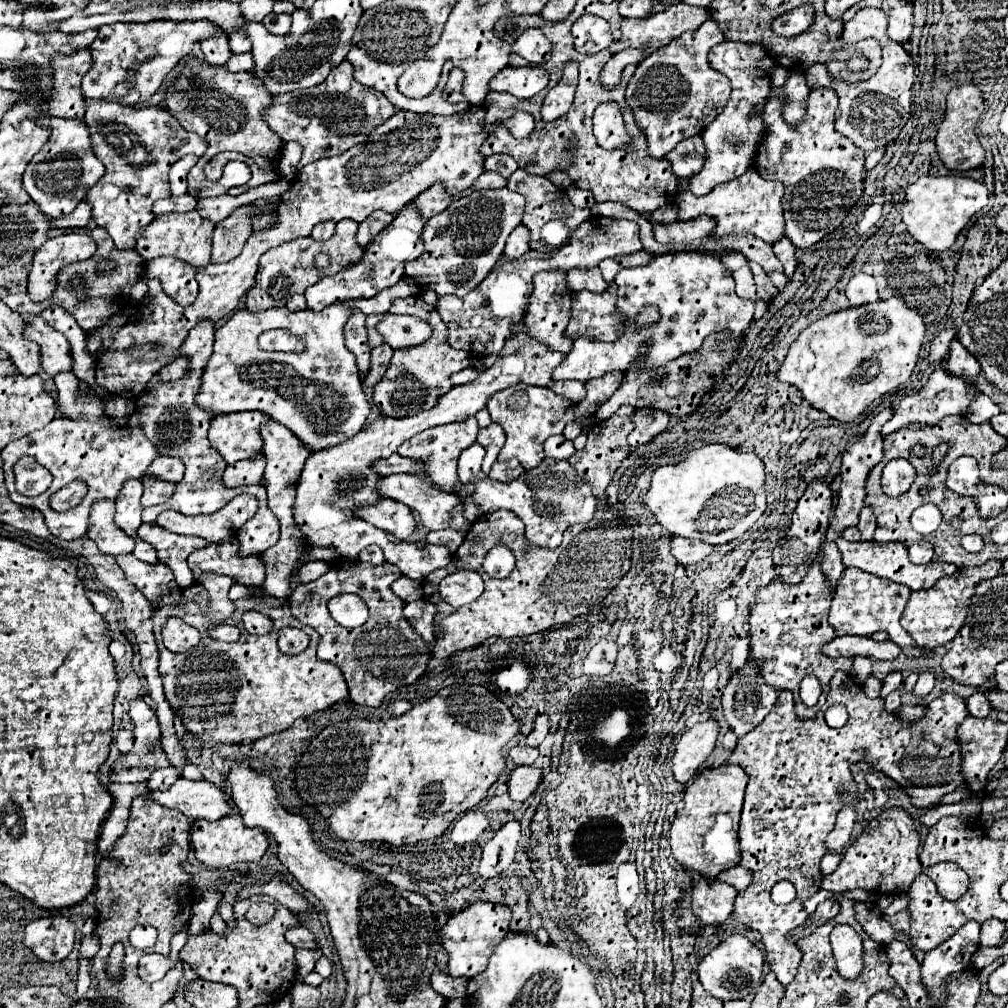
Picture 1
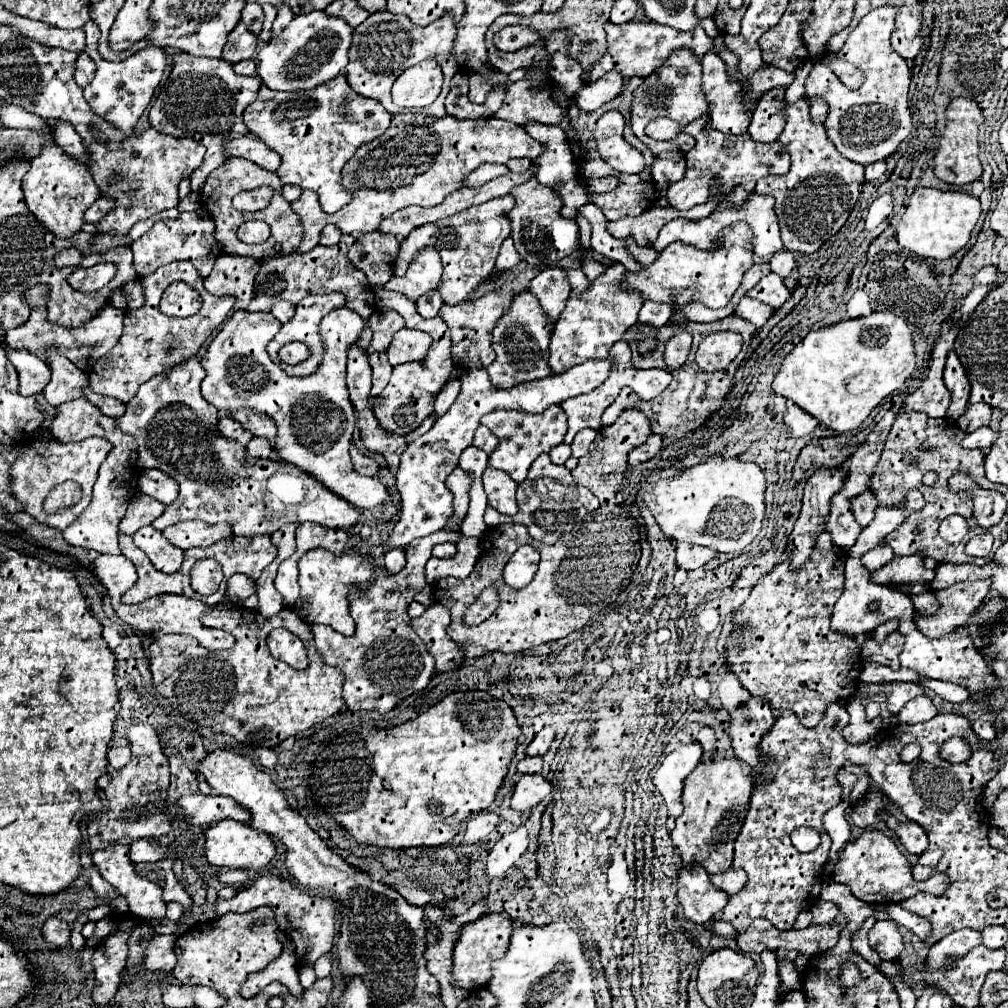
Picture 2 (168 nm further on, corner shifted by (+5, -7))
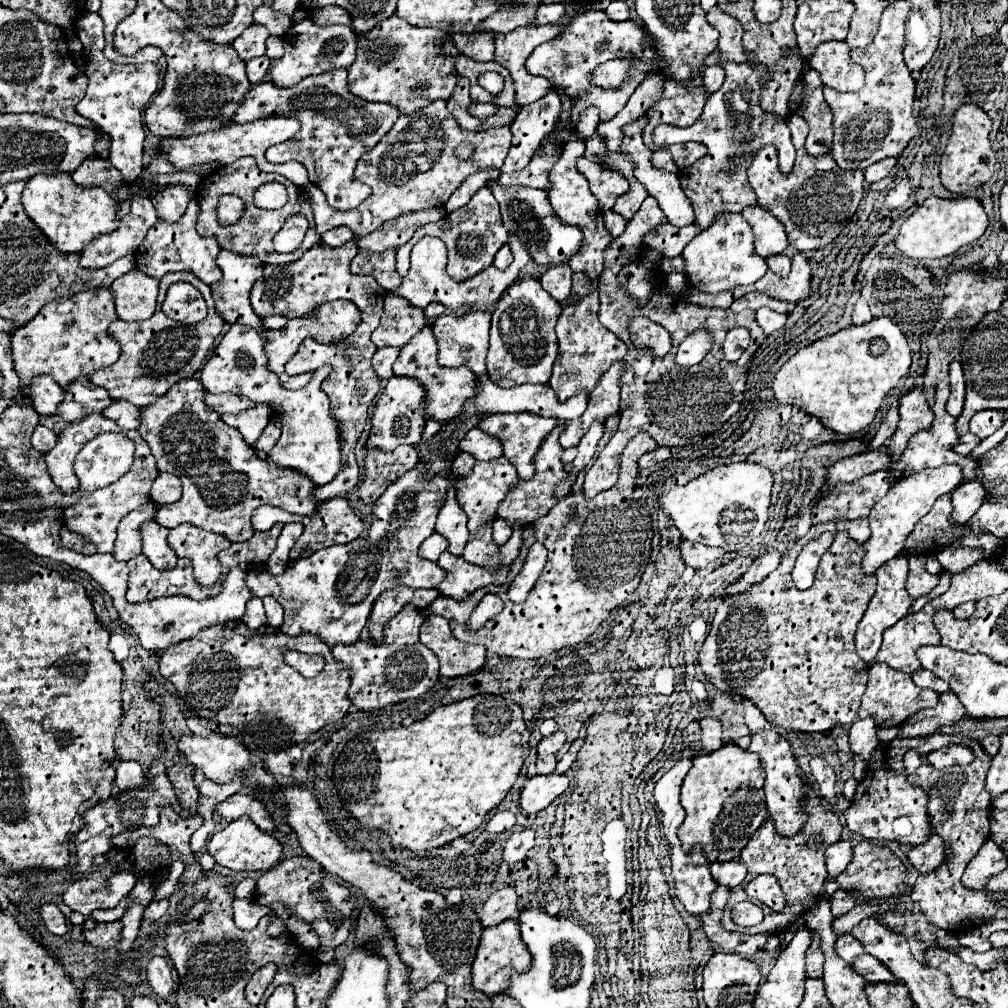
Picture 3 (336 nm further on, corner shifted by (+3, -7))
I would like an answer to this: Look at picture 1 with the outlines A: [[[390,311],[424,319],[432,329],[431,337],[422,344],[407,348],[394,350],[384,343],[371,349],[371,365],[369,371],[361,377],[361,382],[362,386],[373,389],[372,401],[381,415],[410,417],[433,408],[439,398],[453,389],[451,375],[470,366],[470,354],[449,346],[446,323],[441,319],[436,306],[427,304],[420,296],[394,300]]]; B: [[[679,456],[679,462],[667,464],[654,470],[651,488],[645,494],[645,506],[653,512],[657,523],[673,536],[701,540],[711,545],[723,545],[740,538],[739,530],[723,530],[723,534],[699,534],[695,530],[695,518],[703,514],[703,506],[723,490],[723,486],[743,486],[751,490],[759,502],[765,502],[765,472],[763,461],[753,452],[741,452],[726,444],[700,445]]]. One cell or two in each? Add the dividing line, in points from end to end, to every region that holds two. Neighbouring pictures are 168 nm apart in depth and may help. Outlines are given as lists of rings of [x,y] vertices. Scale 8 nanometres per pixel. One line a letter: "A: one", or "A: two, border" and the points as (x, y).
A: two, border (394, 350), (384, 374), (371, 388)
B: one

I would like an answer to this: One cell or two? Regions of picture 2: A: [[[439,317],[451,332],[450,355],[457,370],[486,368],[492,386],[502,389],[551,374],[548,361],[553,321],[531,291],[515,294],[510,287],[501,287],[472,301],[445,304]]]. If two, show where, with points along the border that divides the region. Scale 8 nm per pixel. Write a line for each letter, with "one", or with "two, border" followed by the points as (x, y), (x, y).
A: two, border (514, 293), (508, 308), (491, 329), (490, 346), (494, 357), (487, 368)

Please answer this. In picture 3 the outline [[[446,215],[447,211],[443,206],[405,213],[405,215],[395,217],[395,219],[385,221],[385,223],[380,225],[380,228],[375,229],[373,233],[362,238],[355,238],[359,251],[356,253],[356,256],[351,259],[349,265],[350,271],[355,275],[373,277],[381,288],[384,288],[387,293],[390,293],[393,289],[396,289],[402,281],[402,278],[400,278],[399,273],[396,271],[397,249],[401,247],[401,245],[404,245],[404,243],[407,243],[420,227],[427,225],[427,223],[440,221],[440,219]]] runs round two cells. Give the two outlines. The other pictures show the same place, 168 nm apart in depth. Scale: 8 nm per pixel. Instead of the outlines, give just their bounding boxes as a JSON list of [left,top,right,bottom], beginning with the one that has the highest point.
[[355,206,447,253],[350,248,402,293]]

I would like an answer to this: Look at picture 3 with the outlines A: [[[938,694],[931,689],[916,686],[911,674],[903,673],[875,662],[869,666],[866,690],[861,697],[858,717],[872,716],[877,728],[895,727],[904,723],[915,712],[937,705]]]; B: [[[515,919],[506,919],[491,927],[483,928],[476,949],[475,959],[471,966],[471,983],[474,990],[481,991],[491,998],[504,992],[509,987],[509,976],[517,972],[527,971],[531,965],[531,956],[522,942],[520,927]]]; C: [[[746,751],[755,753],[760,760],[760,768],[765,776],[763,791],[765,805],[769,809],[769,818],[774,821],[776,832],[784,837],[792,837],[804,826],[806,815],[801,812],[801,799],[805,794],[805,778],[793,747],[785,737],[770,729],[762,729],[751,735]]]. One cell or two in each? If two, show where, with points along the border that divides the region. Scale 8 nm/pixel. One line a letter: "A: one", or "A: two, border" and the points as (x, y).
A: one
B: one
C: one

